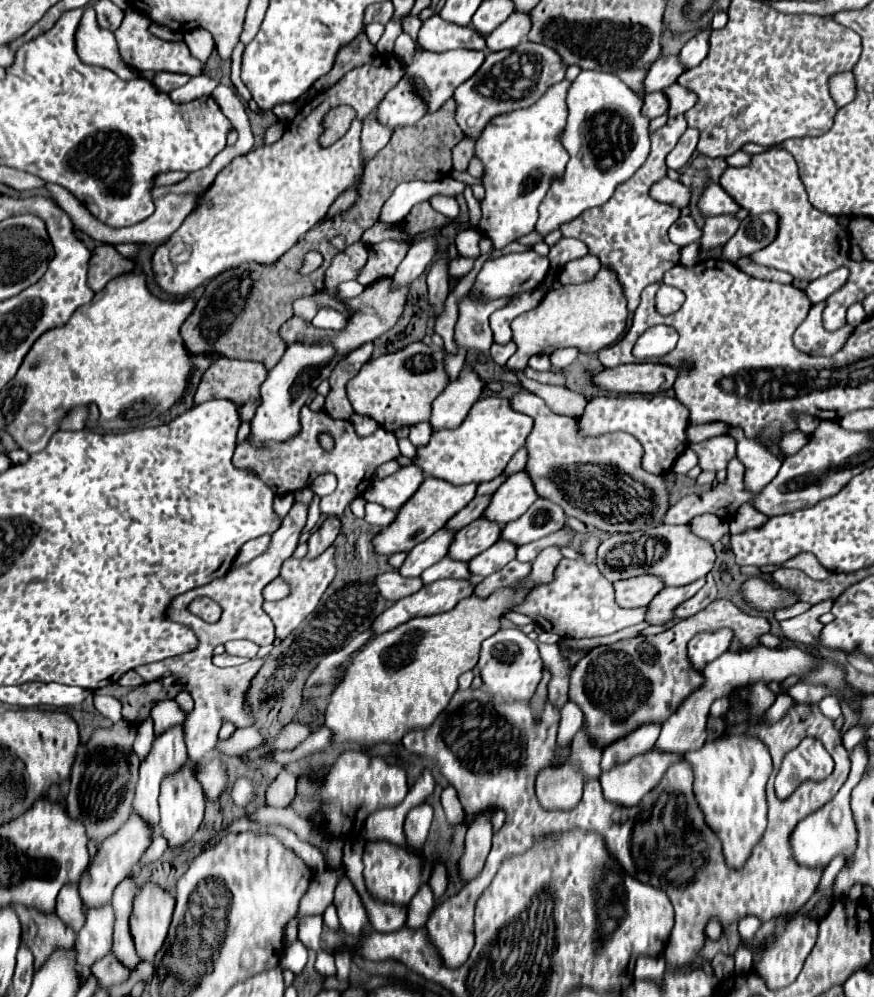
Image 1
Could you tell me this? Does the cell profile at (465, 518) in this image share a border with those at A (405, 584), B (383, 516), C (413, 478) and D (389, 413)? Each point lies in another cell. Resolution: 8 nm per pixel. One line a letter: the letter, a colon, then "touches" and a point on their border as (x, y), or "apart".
A: apart
B: apart
C: apart
D: apart

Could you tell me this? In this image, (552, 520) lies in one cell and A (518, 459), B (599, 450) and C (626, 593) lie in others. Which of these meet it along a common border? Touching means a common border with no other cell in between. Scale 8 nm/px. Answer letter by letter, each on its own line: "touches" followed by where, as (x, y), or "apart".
A: apart
B: touches (556, 504)
C: apart

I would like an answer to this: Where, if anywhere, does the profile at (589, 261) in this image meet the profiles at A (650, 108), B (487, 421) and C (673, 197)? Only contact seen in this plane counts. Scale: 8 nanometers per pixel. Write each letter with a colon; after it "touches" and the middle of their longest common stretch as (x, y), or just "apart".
A: apart
B: apart
C: apart

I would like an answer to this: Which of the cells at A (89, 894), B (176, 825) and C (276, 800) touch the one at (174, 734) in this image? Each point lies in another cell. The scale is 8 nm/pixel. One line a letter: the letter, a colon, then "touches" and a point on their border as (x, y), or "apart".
A: touches (142, 821)
B: touches (163, 781)
C: apart

